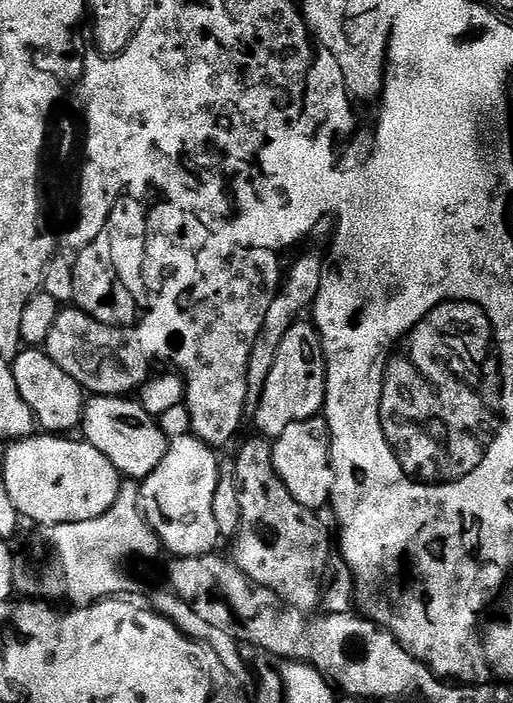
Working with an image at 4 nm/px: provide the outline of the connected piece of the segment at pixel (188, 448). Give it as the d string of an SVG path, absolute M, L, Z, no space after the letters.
M191 434L169 439L162 462L158 462L156 469L144 477L138 488L144 517L167 551L169 548L180 556L210 556L217 551L216 543L222 540L218 522L214 519L214 490L218 490L219 477L220 460L209 444L203 444Z

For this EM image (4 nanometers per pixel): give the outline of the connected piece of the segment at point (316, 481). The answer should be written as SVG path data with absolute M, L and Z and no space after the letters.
M323 415L312 416L282 430L272 446L274 470L294 502L313 510L327 509L332 499L332 428Z

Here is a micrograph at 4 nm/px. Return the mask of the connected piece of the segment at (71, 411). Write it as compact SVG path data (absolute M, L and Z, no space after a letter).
M24 346L20 352L10 361L12 365L12 373L14 374L14 382L18 384L18 394L22 396L22 402L26 402L26 406L36 416L36 423L45 433L48 434L68 434L71 428L79 429L84 418L84 405L86 403L86 391L74 380L69 374L62 370L58 363L50 358L43 347L40 346Z

